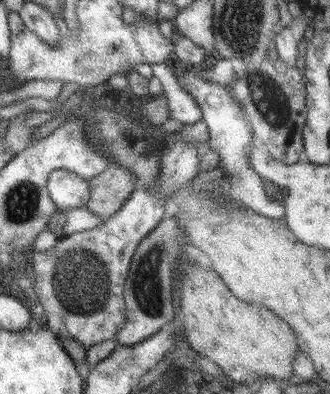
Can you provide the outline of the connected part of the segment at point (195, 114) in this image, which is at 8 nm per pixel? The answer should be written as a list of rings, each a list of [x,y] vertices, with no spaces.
[[[153,63],[150,68],[163,86],[162,96],[167,101],[169,119],[182,125],[201,121],[201,111],[197,103],[180,88],[176,76],[170,71],[169,64]]]

